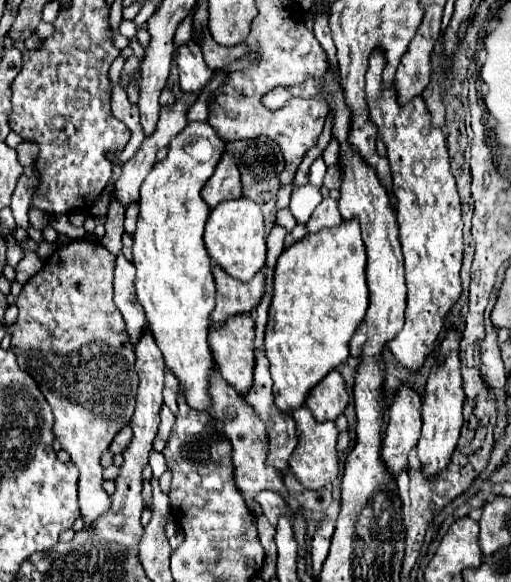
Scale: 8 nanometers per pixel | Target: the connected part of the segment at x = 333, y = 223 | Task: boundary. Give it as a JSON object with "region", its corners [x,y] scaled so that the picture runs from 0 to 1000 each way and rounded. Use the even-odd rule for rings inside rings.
{"region":[[[632,342],[624,349],[624,356],[613,363],[605,383],[601,383],[601,397],[605,400],[620,400],[628,397],[632,390],[659,390],[667,387],[671,376],[663,369],[663,359],[659,359],[659,345],[656,342]]]}

